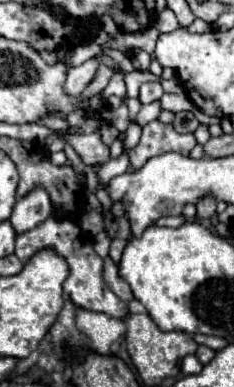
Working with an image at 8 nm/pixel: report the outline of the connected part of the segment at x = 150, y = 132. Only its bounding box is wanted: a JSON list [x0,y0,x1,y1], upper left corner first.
[129,121,197,169]

